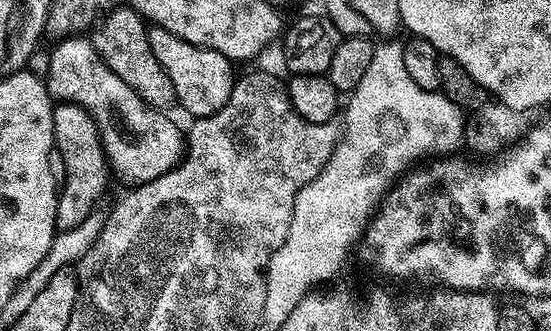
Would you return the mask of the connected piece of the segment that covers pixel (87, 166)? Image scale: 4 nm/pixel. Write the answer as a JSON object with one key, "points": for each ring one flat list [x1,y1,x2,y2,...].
{"points":[[58,103,53,109,53,147,59,157,63,179,57,194,57,232,66,232,94,215,97,203,111,181,109,159,101,145,101,135,87,110,77,104]]}

